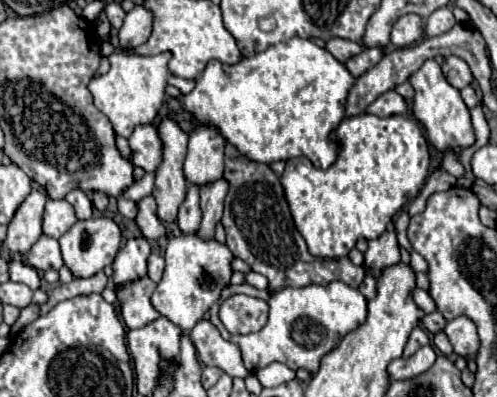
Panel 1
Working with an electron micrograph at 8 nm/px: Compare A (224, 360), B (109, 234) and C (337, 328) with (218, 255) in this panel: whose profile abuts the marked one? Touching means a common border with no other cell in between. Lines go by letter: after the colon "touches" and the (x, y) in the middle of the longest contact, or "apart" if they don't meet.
A: touches (195, 325)
B: apart
C: touches (213, 303)

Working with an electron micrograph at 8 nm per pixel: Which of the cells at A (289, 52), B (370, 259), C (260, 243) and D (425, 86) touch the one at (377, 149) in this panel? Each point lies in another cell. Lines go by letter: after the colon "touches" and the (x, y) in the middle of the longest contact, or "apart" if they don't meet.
A: touches (329, 140)
B: touches (380, 234)
C: touches (299, 231)
D: touches (422, 129)

